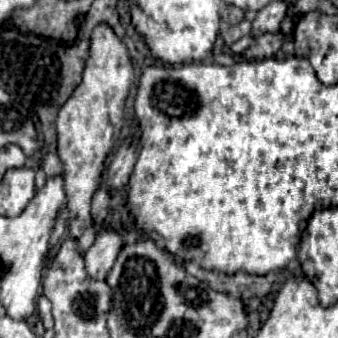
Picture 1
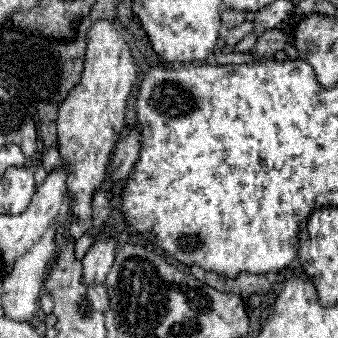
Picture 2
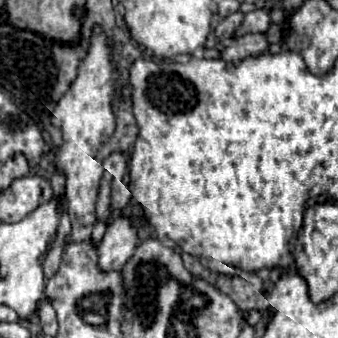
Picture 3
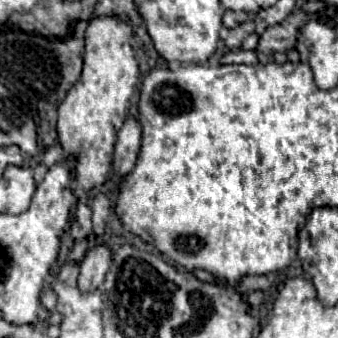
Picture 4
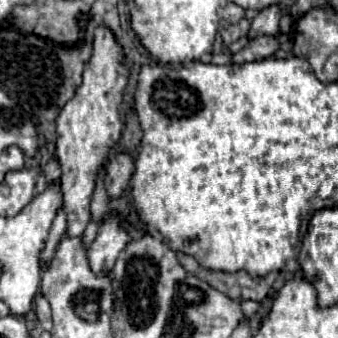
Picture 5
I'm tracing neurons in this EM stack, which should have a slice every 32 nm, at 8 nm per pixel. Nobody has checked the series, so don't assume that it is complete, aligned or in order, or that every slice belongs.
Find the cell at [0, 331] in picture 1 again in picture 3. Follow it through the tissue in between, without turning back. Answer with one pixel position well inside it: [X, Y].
[20, 337]

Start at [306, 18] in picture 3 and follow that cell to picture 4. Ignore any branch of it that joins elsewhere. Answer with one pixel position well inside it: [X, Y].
[330, 51]

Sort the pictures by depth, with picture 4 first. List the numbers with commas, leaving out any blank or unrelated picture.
4, 2, 1, 5, 3

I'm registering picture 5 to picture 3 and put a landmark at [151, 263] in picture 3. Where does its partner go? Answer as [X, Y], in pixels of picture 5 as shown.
[145, 258]

